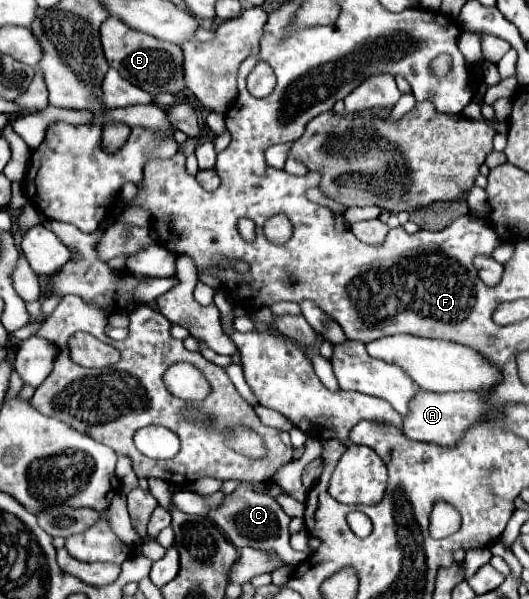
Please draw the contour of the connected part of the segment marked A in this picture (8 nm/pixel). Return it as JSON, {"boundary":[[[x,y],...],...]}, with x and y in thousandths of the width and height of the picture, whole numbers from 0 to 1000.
{"boundary":[[[794,651],[779,671],[775,684],[760,701],[760,718],[779,735],[802,735],[802,738],[824,738],[836,745],[854,745],[885,711],[904,705],[915,691],[915,671],[911,661],[900,654],[802,654]]]}

